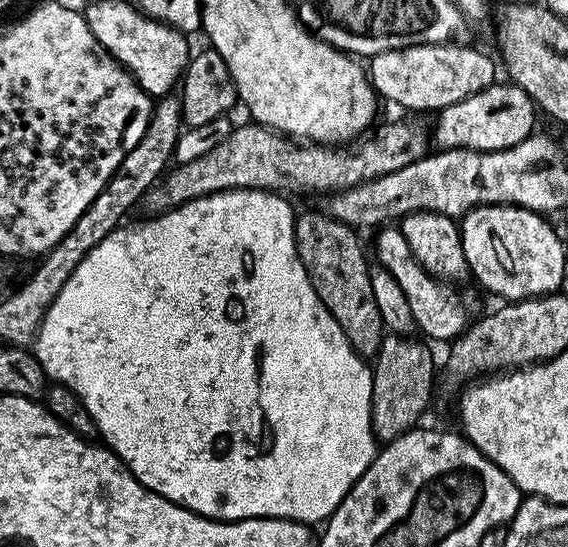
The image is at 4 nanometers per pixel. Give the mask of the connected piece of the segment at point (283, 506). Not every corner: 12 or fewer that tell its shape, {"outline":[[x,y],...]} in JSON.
{"outline":[[295,210],[116,227],[31,347],[141,484],[320,524],[373,368]]}

